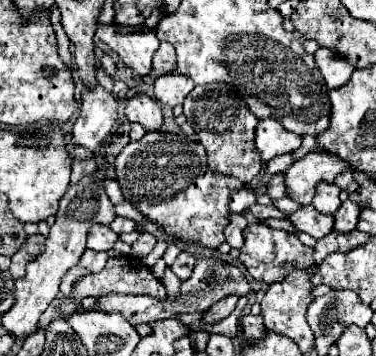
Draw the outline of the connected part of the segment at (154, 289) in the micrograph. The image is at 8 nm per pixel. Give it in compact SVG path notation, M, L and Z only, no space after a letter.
M110 257L100 273L90 273L74 285L74 299L100 297L108 293L126 295L152 295L158 299L166 297L166 289L152 275L152 271L140 261L130 257Z

